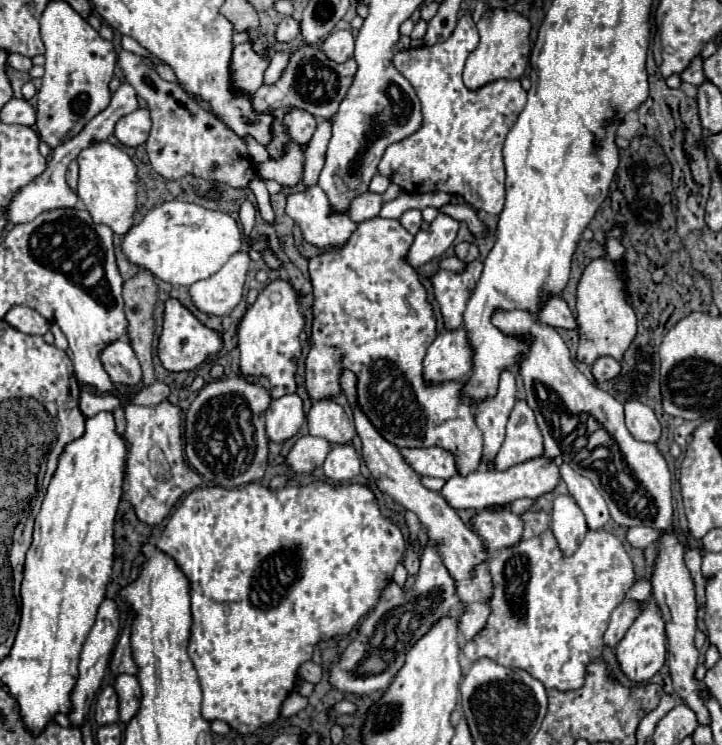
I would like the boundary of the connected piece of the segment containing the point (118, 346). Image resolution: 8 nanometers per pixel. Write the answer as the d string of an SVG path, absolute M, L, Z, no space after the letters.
M119 339L119 341L111 343L109 347L105 347L105 351L101 353L101 361L115 385L137 387L143 379L141 363L139 363L133 347L125 339Z

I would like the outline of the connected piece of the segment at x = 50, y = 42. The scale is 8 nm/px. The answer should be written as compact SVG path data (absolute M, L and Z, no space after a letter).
M51 1L47 5L47 9L43 11L41 39L43 39L45 49L47 49L45 51L47 61L45 61L43 83L41 83L41 89L37 93L37 99L39 99L39 103L37 103L37 131L39 131L41 141L47 143L51 149L55 149L71 133L83 131L87 121L91 121L91 117L99 115L99 111L103 111L103 107L107 107L107 103L111 101L109 83L113 79L117 53L113 49L113 43L101 39L101 35L77 11L73 11L65 1Z

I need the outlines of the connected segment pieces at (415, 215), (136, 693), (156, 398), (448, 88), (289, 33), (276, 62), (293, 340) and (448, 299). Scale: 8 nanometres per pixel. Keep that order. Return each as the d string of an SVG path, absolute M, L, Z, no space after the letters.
M411 209L411 211L405 211L403 215L401 215L401 219L399 219L399 223L411 233L411 235L417 235L417 231L419 231L419 227L421 227L421 211L417 211L417 209Z
M119 675L115 679L115 689L119 695L121 721L129 723L139 713L139 699L141 699L139 681L135 675Z
M155 381L151 387L143 387L135 397L131 397L131 403L135 405L159 405L169 399L169 387L161 381Z
M463 15L453 31L453 35L437 45L423 45L419 49L399 51L393 57L395 69L413 85L423 111L423 127L387 147L381 163L379 173L389 177L407 193L435 193L445 191L449 195L465 197L465 203L475 207L477 211L487 211L491 215L499 215L505 203L505 171L503 171L503 143L507 131L513 127L515 119L523 111L527 103L527 93L517 79L499 79L491 81L475 91L467 89L463 83L463 67L471 51L479 45L479 33L471 15Z
M283 17L281 23L277 25L275 39L279 43L287 43L287 41L297 39L297 35L299 35L299 21L295 21L293 17Z
M275 51L275 53L271 55L269 67L267 67L267 71L265 71L263 83L265 83L265 85L275 85L275 83L281 79L281 75L283 75L289 59L291 59L291 51Z
M275 279L271 281L253 307L241 319L239 325L239 351L241 351L241 371L243 375L265 375L271 381L271 397L279 399L283 395L295 393L295 367L297 357L301 355L299 333L305 327L305 315L299 309L299 299L303 295L291 285L289 279Z
M473 261L467 265L463 273L439 271L433 277L435 299L441 305L445 329L455 329L463 323L463 311L467 307L467 301L471 297L475 283L479 281L481 269L483 265L479 261Z

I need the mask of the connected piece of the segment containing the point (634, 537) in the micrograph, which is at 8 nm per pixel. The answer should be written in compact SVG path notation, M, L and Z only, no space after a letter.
M631 527L627 531L627 541L631 543L631 547L639 547L639 549L645 549L657 537L659 537L659 533L655 529L651 529L651 527Z

